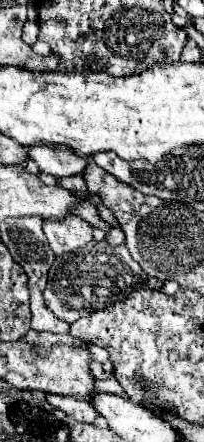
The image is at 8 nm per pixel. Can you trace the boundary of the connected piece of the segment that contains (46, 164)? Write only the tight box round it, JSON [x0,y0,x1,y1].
[28,142,86,176]

